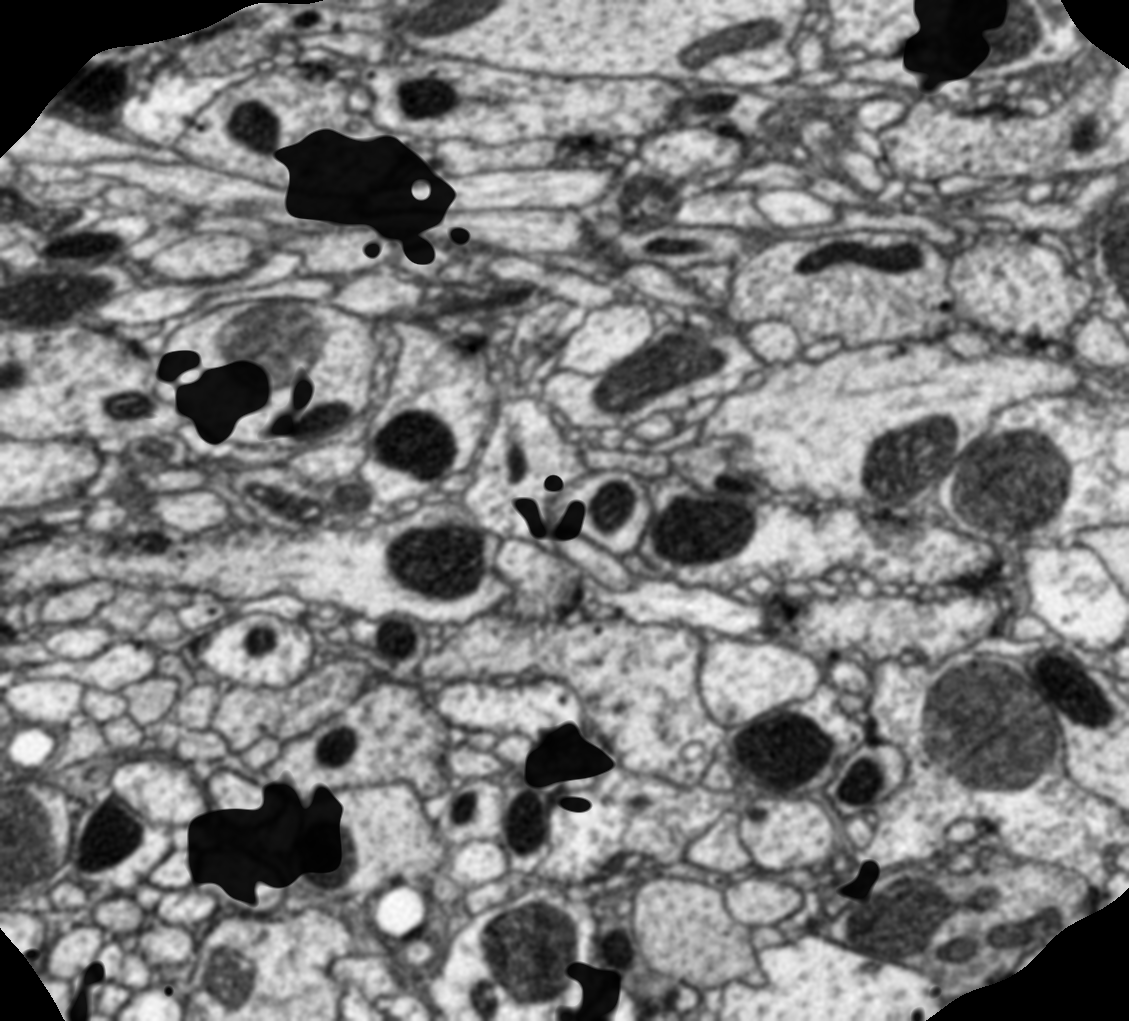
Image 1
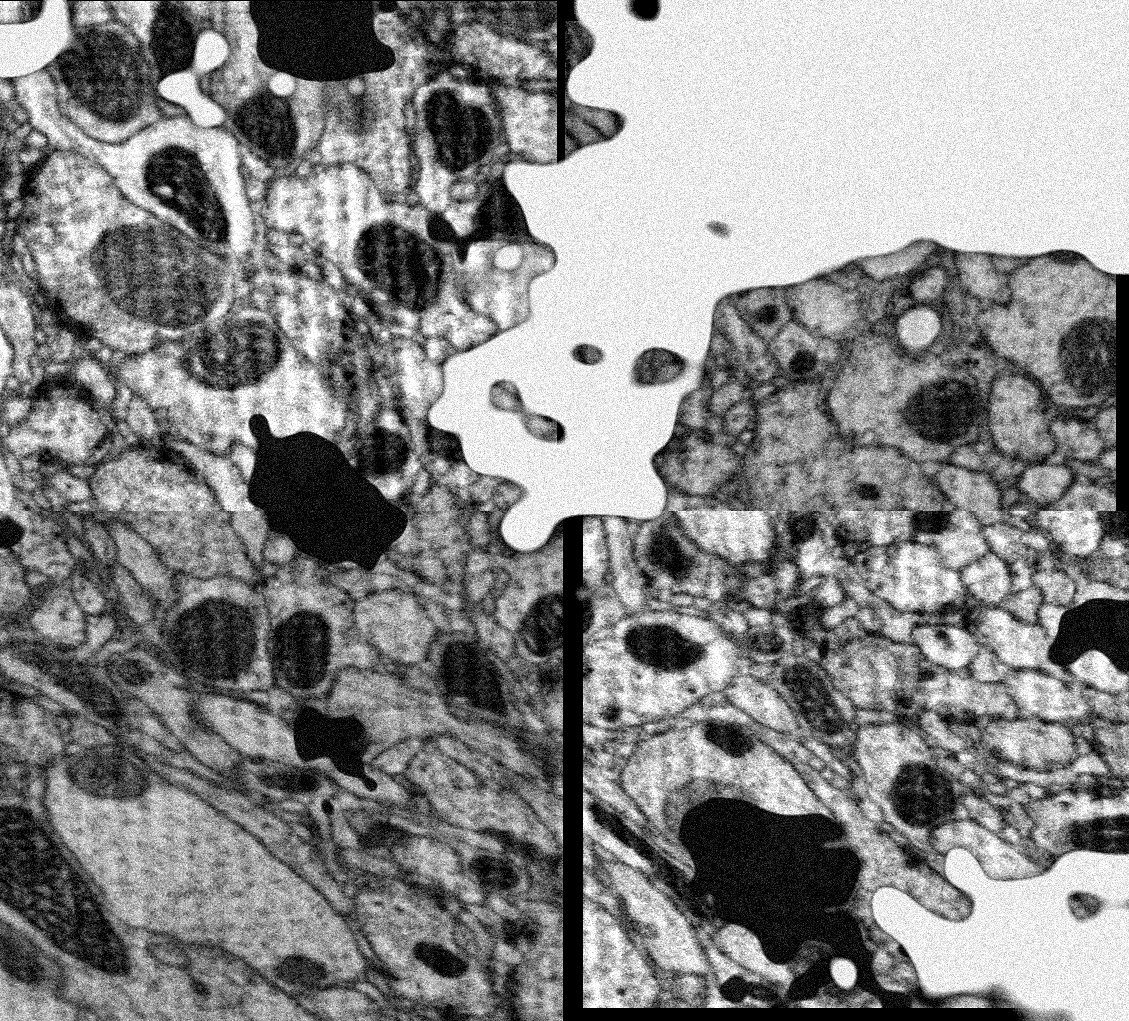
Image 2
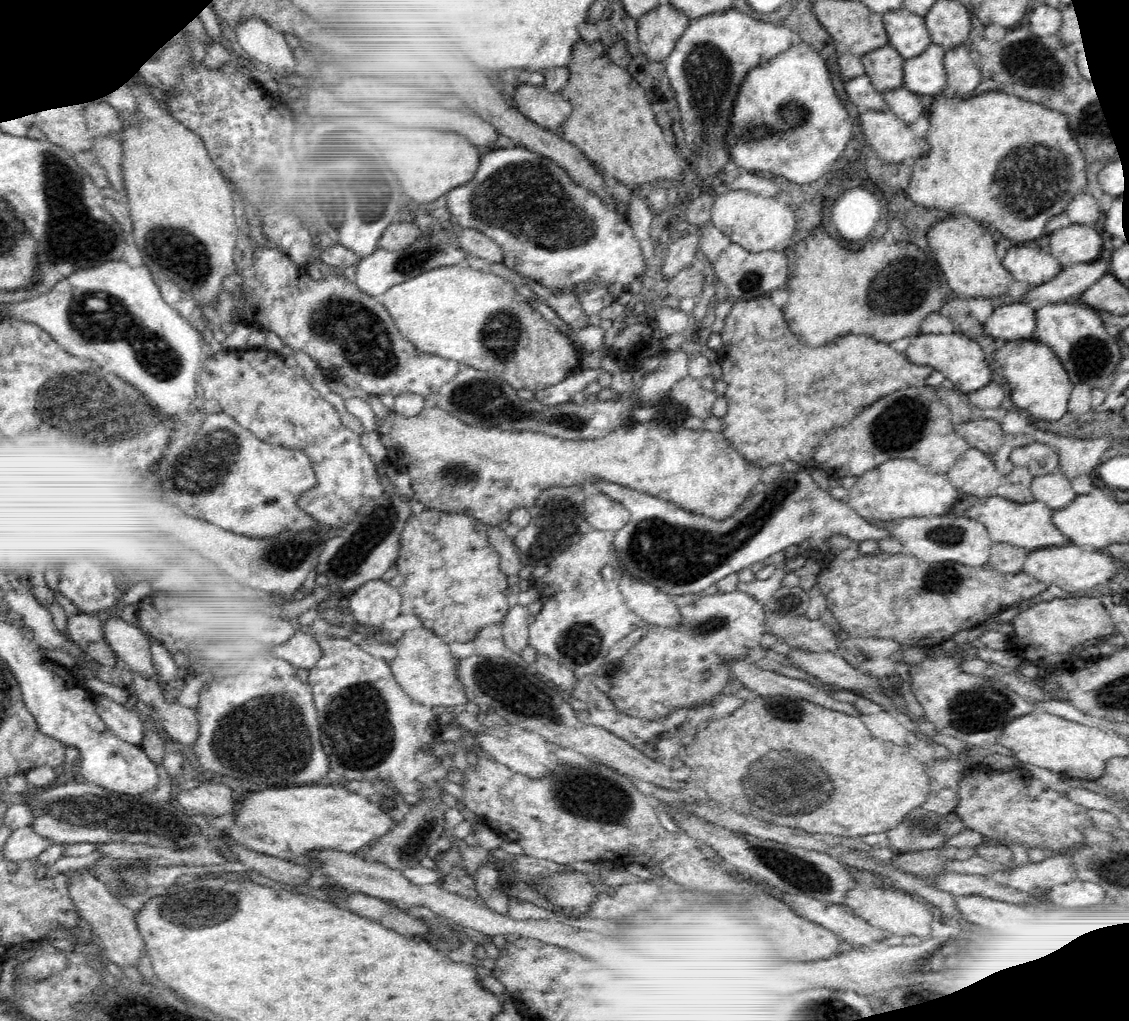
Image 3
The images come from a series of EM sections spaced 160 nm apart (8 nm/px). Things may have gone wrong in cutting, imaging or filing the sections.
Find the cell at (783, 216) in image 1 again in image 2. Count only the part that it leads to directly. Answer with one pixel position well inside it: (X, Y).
(134, 553)

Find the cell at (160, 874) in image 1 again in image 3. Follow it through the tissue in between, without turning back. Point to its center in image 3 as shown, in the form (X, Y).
(1017, 321)

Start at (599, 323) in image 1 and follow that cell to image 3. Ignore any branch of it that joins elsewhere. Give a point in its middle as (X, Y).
(426, 669)

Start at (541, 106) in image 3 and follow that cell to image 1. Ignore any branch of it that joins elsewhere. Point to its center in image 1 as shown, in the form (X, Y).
(754, 903)

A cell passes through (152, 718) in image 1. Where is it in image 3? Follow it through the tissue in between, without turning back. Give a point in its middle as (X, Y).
(1017, 487)

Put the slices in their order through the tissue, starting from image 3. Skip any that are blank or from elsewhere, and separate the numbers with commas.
3, 2, 1

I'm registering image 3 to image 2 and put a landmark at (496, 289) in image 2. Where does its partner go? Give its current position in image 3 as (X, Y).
(440, 316)

